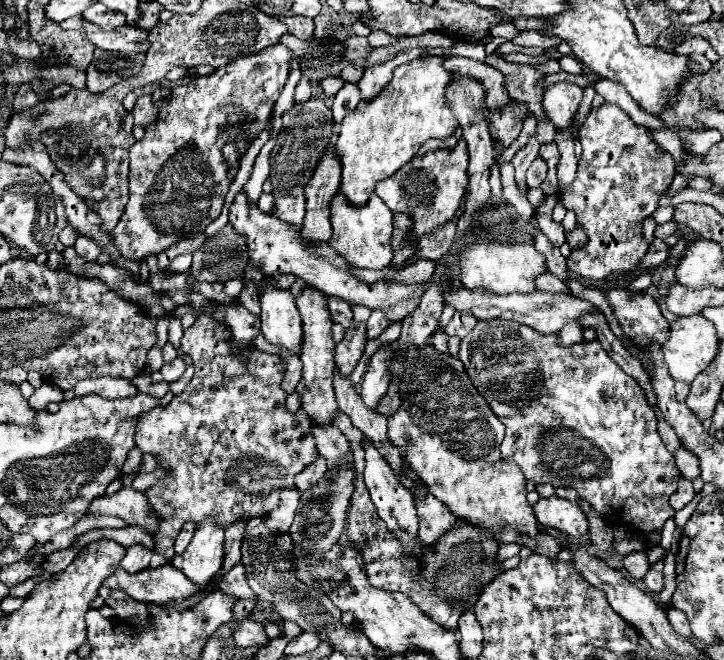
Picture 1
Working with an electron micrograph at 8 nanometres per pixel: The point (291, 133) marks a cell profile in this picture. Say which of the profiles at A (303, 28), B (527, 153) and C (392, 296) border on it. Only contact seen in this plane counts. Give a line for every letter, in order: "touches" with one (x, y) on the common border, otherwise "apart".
A: apart
B: apart
C: touches (285, 222)

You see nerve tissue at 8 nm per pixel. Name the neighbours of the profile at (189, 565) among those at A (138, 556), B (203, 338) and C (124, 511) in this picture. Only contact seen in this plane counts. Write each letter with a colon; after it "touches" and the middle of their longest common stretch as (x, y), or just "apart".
A: apart
B: touches (214, 518)
C: apart

